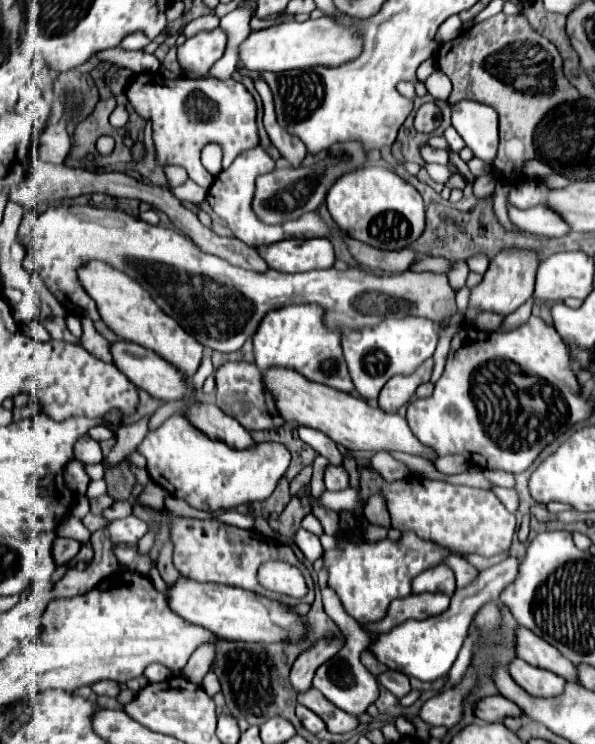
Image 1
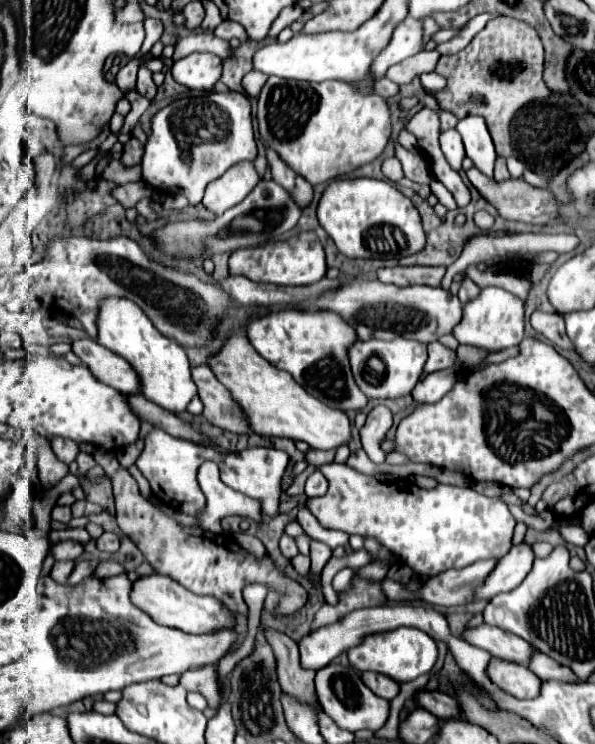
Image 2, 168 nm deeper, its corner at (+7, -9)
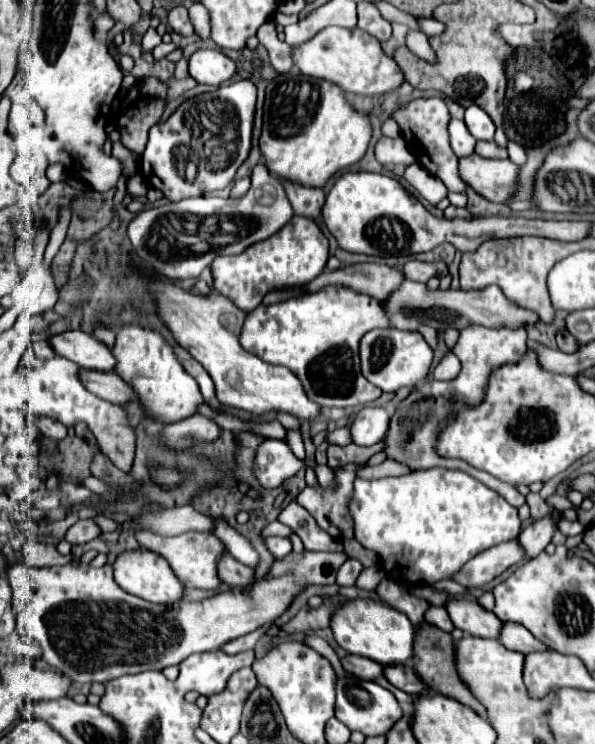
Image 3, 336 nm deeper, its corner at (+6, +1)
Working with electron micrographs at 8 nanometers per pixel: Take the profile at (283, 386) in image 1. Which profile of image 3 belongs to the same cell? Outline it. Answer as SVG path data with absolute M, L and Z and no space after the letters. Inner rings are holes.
M154 280L150 284L150 290L156 294L154 300L158 318L172 332L176 344L188 350L192 358L198 360L210 374L220 404L242 408L256 416L270 410L282 410L300 420L310 420L318 416L320 406L306 398L302 384L290 370L286 370L284 366L266 364L254 354L244 354L242 346L238 346L238 334L242 330L246 314L238 310L228 298L220 296L218 292L210 292L208 298L200 298L200 294L186 292L162 280Z

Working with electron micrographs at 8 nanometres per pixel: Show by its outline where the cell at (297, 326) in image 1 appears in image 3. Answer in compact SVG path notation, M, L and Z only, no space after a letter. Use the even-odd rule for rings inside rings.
M324 286L324 290L318 290L314 294L304 294L300 298L290 298L286 302L278 302L272 306L260 304L256 310L252 310L242 326L240 332L240 346L262 358L270 364L280 364L290 368L300 382L304 382L304 392L312 402L318 402L320 406L338 406L338 408L352 408L360 404L370 404L380 398L382 390L370 382L360 372L360 356L358 346L360 338L374 330L374 328L388 328L390 320L380 306L380 302L368 294L356 292L348 286Z

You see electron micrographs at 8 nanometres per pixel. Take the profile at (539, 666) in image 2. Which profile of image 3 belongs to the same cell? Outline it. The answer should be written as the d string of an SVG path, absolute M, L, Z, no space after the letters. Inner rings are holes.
M504 622L498 642L502 642L508 650L516 650L520 654L528 654L534 650L546 650L542 642L538 642L522 624L518 622Z

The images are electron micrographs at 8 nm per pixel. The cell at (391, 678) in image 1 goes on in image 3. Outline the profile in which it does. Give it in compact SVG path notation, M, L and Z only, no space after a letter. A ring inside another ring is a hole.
M344 656L342 660L342 666L344 670L352 672L354 676L358 678L364 678L364 680L374 680L378 676L382 676L382 666L378 666L378 662L370 660L370 658L362 658L362 656Z

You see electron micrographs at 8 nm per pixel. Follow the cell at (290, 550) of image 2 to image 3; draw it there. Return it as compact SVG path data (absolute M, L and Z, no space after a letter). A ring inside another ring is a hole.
M272 536L272 538L266 538L266 548L272 552L272 556L276 560L284 558L288 552L292 552L292 544L288 538L278 538L278 536Z

